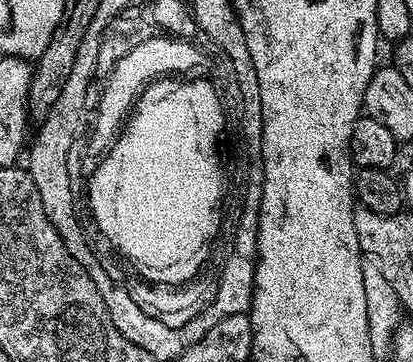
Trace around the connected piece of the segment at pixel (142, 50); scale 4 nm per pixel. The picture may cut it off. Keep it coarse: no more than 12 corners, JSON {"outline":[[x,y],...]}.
{"outline":[[141,39],[112,67],[96,107],[88,151],[107,154],[122,113],[152,77],[181,84],[188,71],[213,87],[192,43]]}

